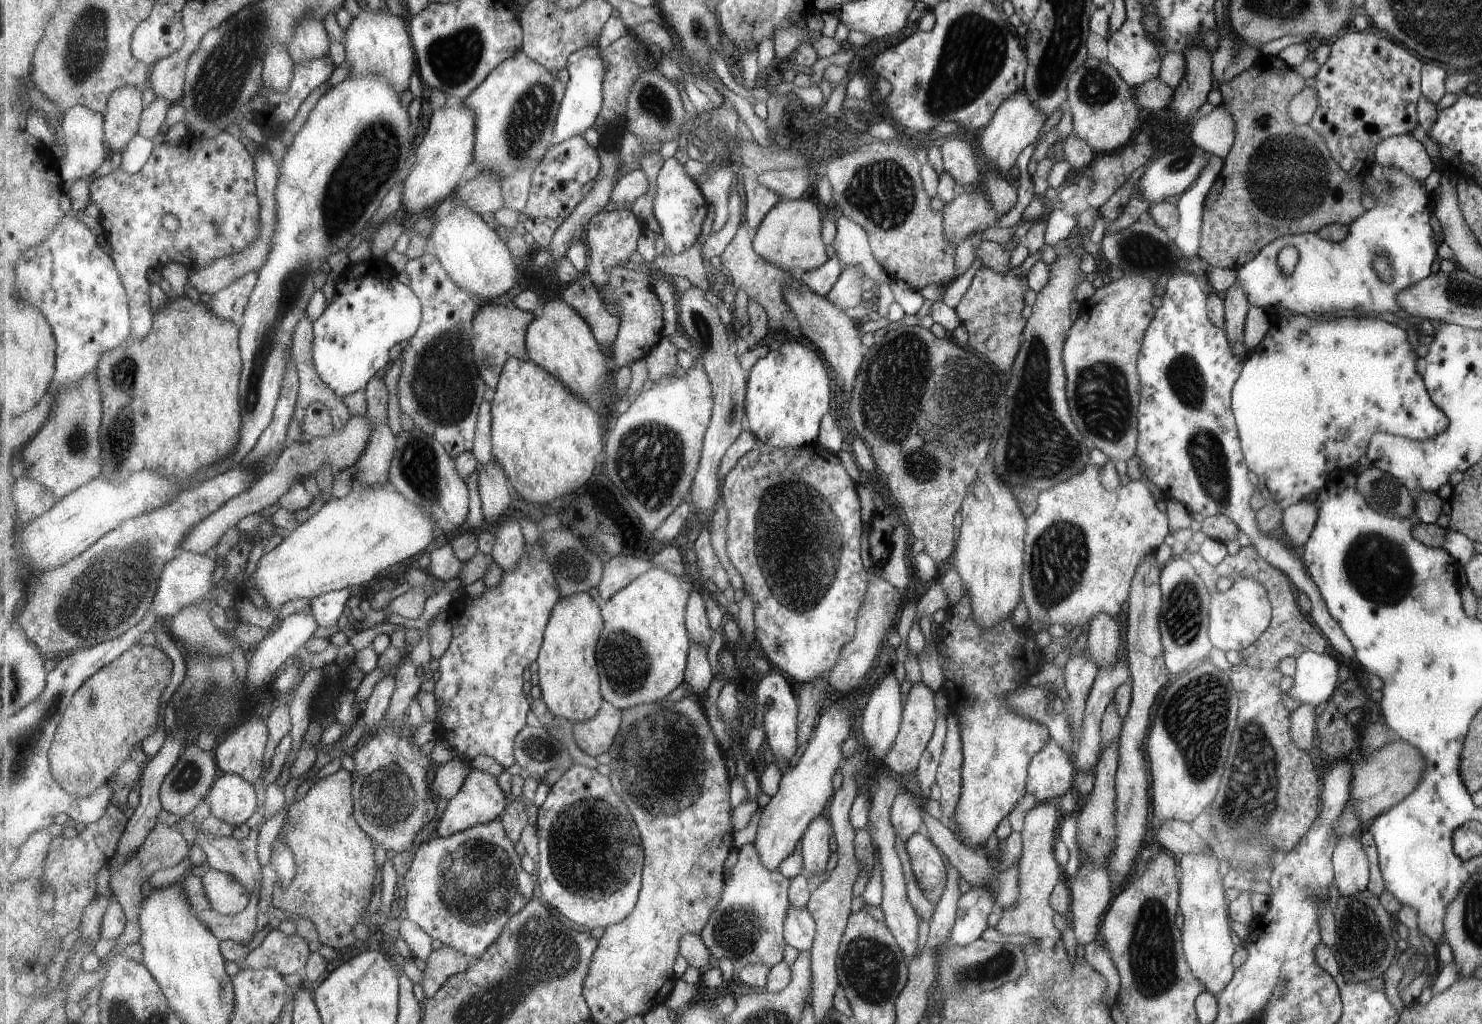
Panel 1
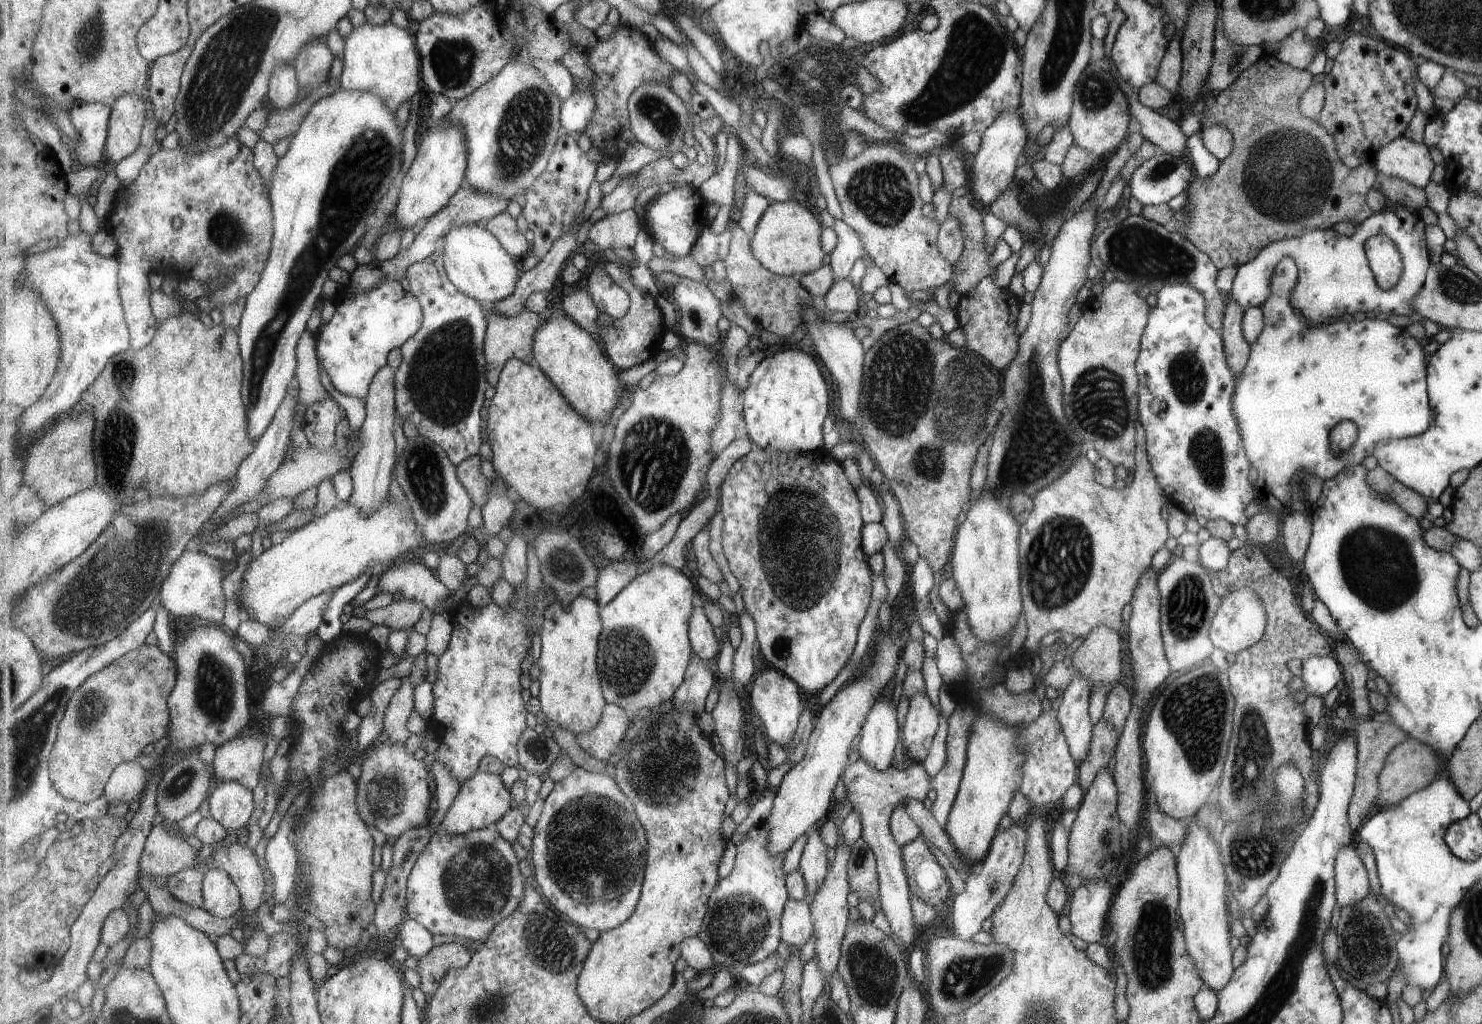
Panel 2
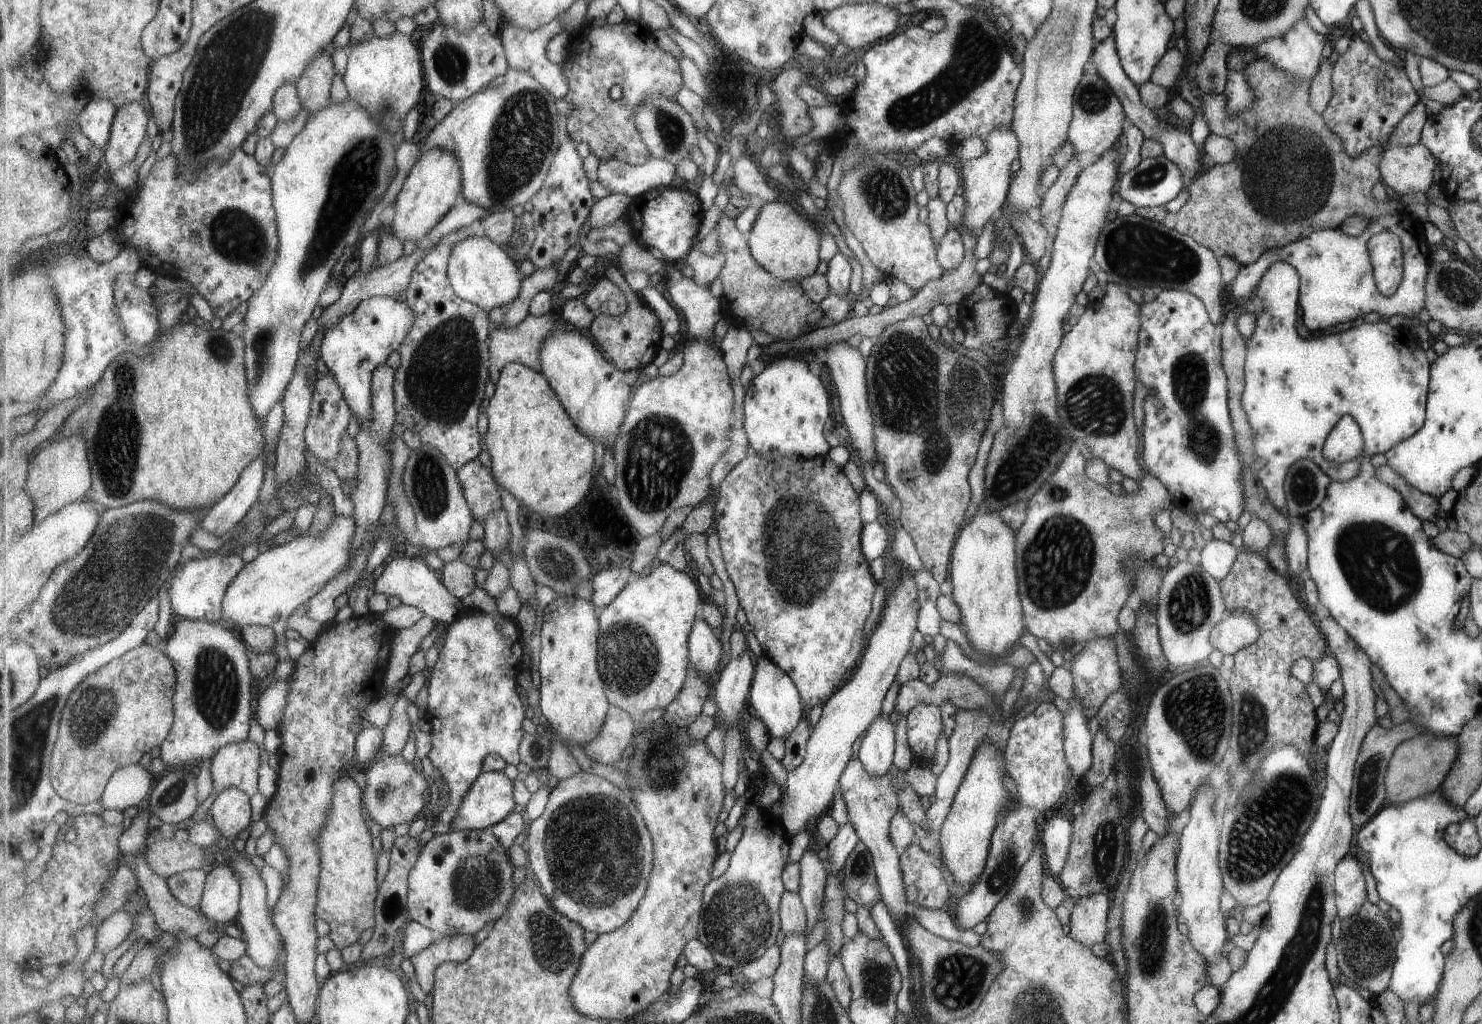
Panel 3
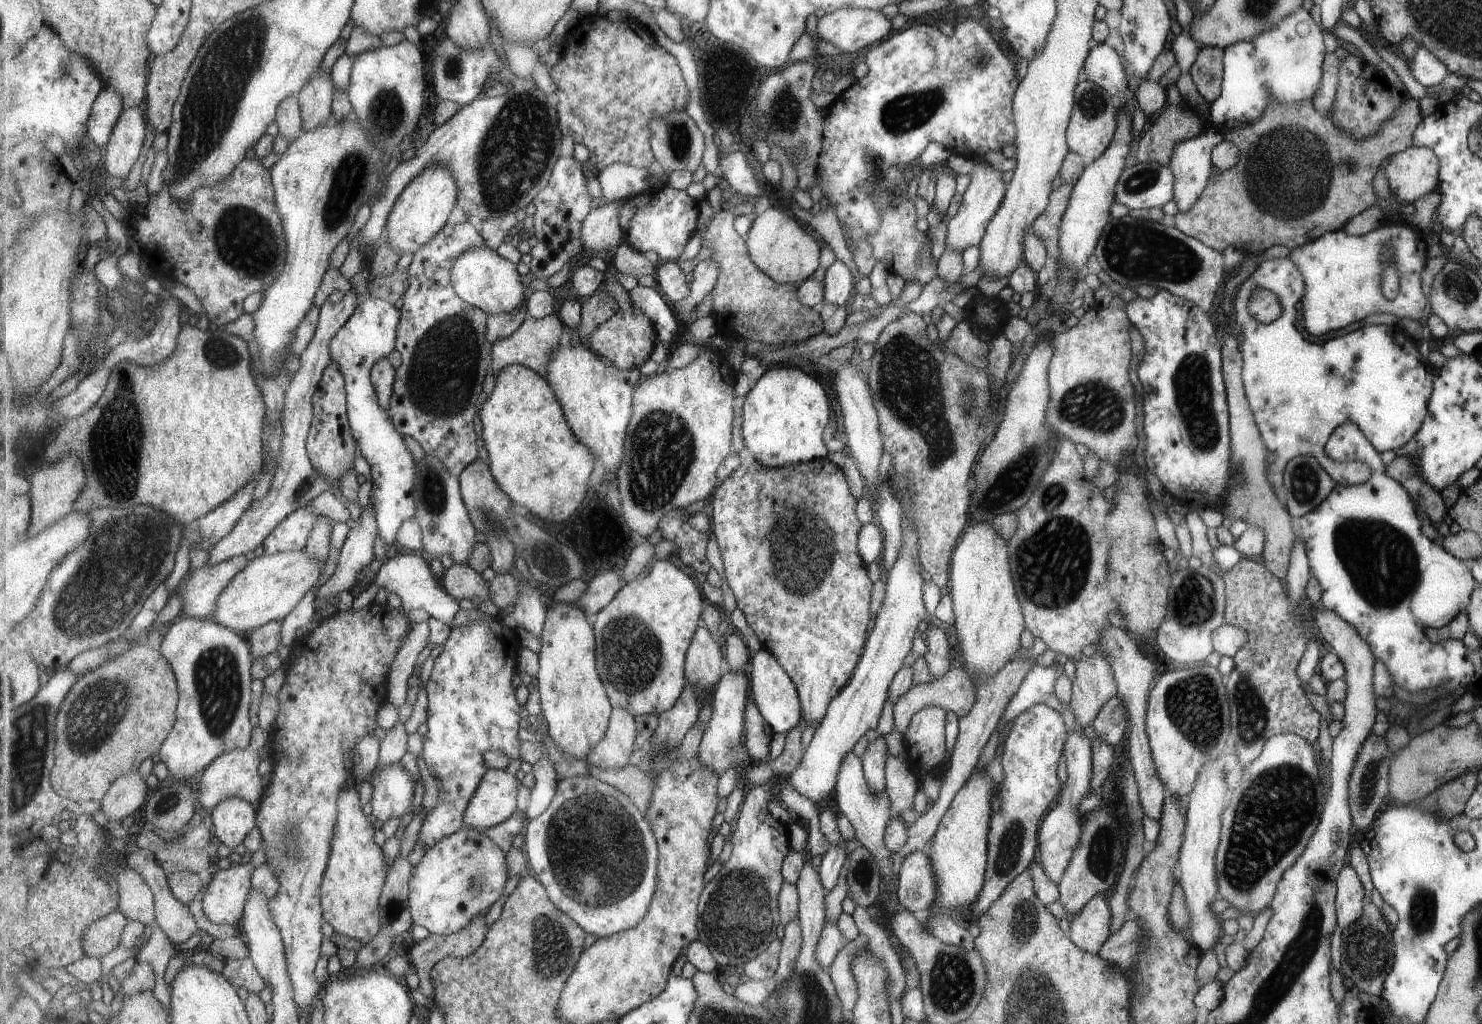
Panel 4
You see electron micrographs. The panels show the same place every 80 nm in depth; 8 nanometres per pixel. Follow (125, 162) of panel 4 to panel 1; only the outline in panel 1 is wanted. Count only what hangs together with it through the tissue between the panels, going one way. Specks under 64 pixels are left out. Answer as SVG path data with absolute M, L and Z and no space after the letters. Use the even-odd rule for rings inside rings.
M123 86L108 100L105 140L111 151L123 152L140 132L143 108L142 88Z

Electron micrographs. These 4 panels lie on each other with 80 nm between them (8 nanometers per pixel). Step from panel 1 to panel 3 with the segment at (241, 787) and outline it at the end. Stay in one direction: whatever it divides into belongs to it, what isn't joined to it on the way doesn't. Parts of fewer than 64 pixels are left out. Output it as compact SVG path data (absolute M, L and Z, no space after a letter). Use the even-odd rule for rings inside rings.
M238 788L225 789L214 800L210 808L211 821L221 832L223 838L236 839L245 828L252 824L251 798Z

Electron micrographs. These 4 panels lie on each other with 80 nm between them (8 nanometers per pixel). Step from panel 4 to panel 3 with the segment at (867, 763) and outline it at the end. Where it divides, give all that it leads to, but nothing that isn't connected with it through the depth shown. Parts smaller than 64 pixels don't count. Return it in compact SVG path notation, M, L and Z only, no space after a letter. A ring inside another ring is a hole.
M880 716L873 721L861 739L857 759L874 777L882 777L892 765L893 756L893 724Z

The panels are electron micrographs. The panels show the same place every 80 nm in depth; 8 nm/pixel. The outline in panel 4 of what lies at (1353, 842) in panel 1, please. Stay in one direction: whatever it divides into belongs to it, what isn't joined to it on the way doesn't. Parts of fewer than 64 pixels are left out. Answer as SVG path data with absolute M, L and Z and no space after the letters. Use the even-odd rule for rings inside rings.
M1345 864L1336 880L1337 926L1341 930L1353 925L1362 916L1361 904L1363 904L1364 888L1361 888L1361 883L1353 867Z

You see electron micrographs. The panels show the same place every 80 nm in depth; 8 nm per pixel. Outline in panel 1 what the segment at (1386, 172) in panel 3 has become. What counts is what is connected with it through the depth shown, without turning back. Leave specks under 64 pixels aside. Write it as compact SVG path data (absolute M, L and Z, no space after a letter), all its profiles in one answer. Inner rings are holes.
M1410 133L1384 138L1376 146L1375 161L1382 167L1397 167L1418 181L1424 181L1433 170L1425 148Z

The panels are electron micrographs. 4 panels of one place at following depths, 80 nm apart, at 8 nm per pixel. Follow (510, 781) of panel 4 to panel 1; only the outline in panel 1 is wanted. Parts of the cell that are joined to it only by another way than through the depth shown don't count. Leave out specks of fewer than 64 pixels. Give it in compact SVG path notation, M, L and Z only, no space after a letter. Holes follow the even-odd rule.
M474 769L469 773L459 794L448 802L439 822L438 835L441 837L449 837L475 825L491 822L497 817L500 817L507 807L507 796L501 790L499 782L497 782L497 777Z

